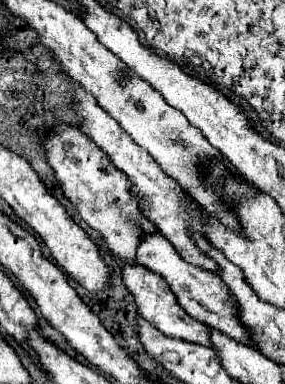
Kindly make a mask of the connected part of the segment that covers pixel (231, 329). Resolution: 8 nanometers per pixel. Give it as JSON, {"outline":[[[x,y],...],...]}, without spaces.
{"outline":[[[156,232],[156,236],[144,236],[144,240],[140,240],[140,248],[136,248],[136,260],[142,266],[146,266],[148,270],[160,274],[168,282],[178,304],[192,318],[196,318],[204,324],[210,324],[212,328],[224,332],[226,336],[230,336],[234,340],[240,340],[242,344],[254,346],[254,342],[250,342],[248,330],[240,324],[240,320],[236,316],[236,304],[228,292],[228,286],[218,276],[212,276],[212,272],[204,272],[204,268],[196,268],[194,264],[180,260],[180,254],[176,252],[176,248],[172,248],[172,244],[168,244],[166,236],[162,236],[160,232]]]}

